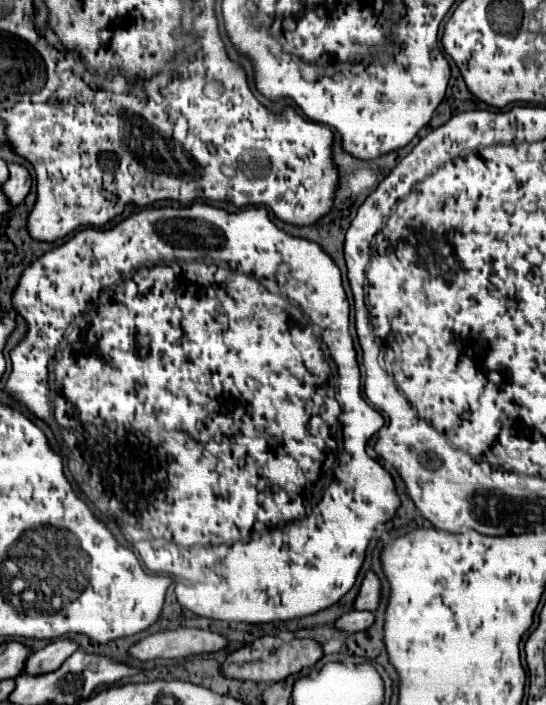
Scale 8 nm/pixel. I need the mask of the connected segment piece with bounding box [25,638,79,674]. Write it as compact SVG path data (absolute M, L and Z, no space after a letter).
M69 638L53 640L43 650L37 650L29 656L29 660L25 664L25 672L27 674L45 674L45 672L57 670L77 648L79 648L79 644L75 640L69 640Z

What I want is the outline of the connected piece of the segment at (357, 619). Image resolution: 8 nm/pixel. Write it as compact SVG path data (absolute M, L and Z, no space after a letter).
M353 610L353 612L343 614L335 622L335 626L345 630L345 632L349 632L349 634L353 634L353 632L361 632L361 630L371 628L373 622L375 622L375 614L373 612L357 612L357 610Z

